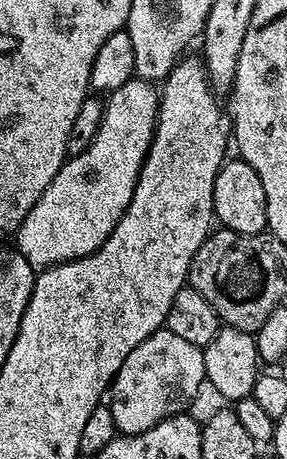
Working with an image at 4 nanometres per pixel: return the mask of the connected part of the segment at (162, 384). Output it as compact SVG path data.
M166 327L160 328L151 338L139 342L131 354L119 366L117 376L113 379L112 385L107 393L107 407L111 410L111 418L115 418L115 426L122 436L134 436L143 430L151 430L159 422L163 422L169 416L176 416L184 413L185 408L197 396L201 384L206 383L205 379L205 354L202 349L195 347L191 342L186 342L175 334L171 334Z

